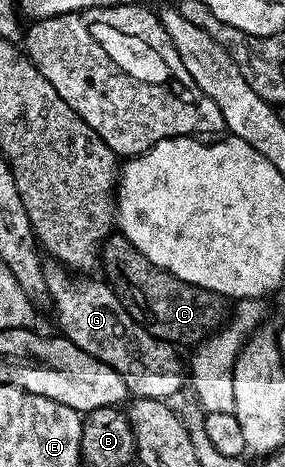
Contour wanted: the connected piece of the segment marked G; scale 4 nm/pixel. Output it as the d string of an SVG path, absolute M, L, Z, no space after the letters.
M49 266L45 269L47 290L49 291L49 299L51 301L51 307L53 306L53 312L57 315L57 324L59 327L60 335L64 336L66 340L70 340L75 346L79 346L79 350L87 350L87 354L91 354L91 358L99 358L99 362L107 362L107 366L111 366L111 370L115 370L122 378L127 382L130 393L134 397L142 396L143 398L151 398L152 400L168 401L169 396L173 396L181 387L186 387L187 384L187 368L181 365L181 360L177 357L178 349L174 345L169 344L165 340L157 340L150 334L148 327L142 324L141 321L135 319L130 312L119 302L119 298L109 287L108 283L104 279L98 278L98 280L89 280L93 278L86 278L81 274L70 275L64 267L61 266Z

